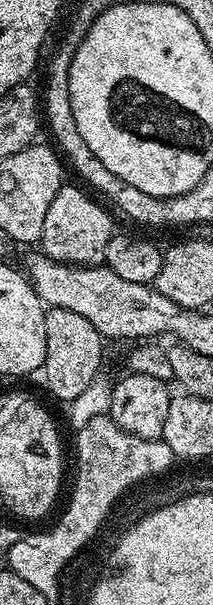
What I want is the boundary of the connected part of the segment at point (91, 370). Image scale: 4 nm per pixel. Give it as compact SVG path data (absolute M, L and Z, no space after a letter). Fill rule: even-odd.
M49 308L46 311L45 329L47 330L47 354L43 365L45 388L55 399L71 402L79 398L79 394L83 394L83 390L87 390L87 386L91 386L93 380L98 379L100 372L97 371L101 368L102 334L99 330L95 330L95 326L91 326L91 322L87 322L87 318L75 314L75 310L63 310L62 308Z

